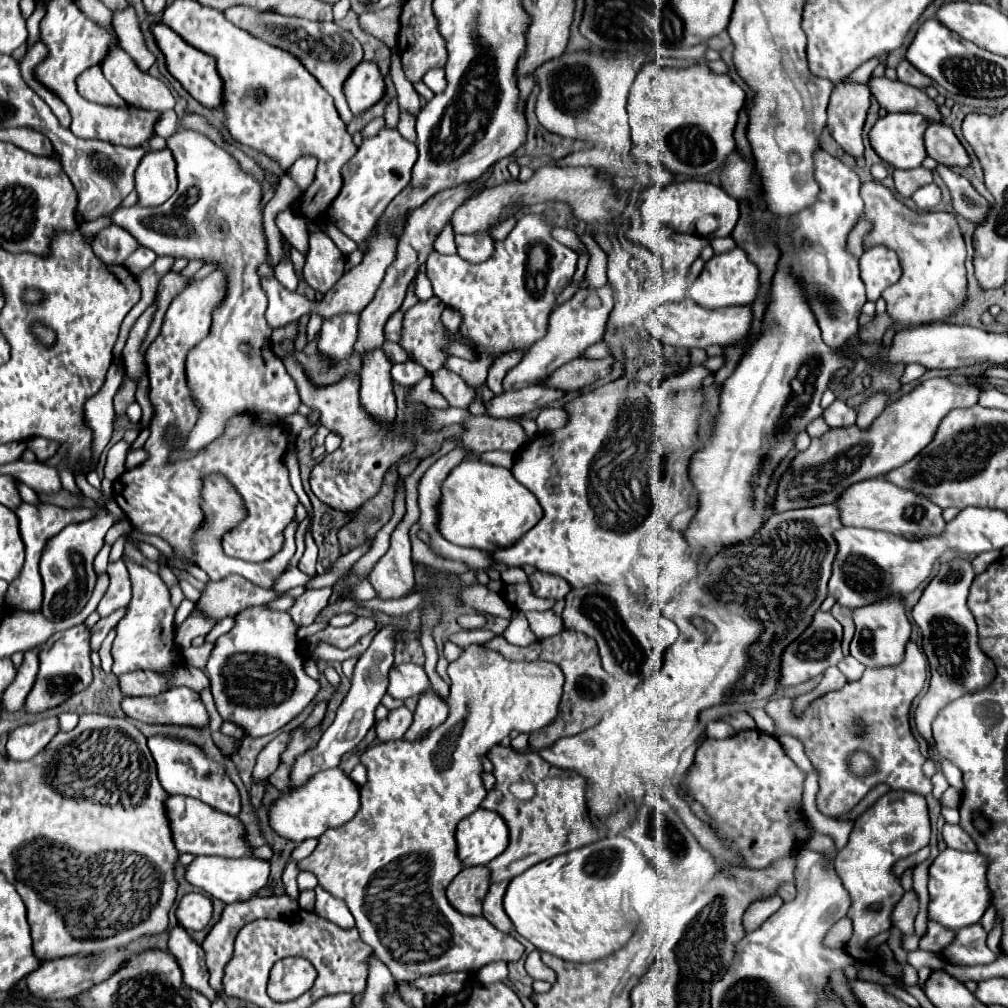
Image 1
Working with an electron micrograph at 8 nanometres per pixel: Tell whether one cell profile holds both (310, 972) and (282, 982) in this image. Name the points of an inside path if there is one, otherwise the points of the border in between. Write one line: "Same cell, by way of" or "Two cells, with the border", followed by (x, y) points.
Same cell, by way of (303, 978)

